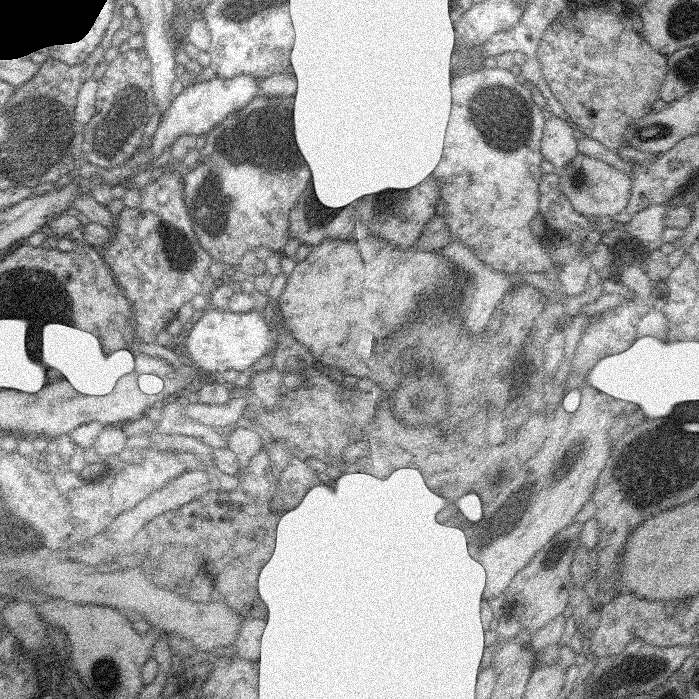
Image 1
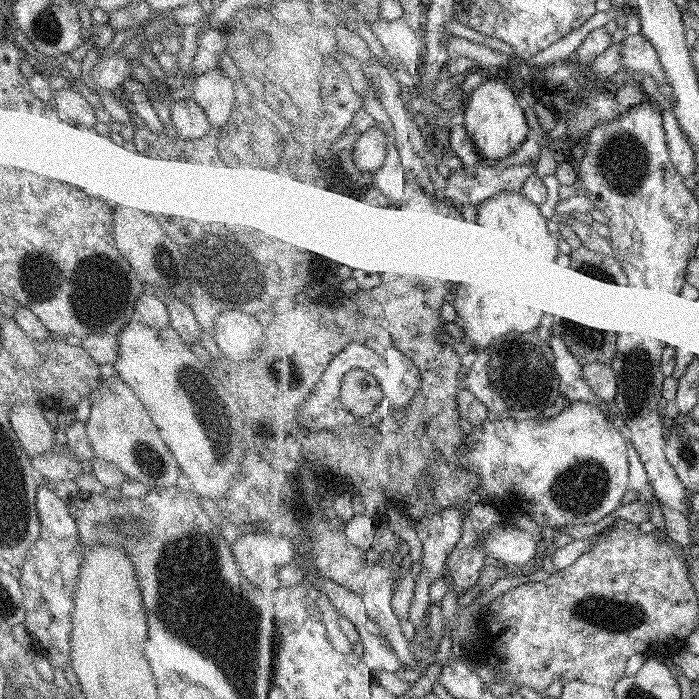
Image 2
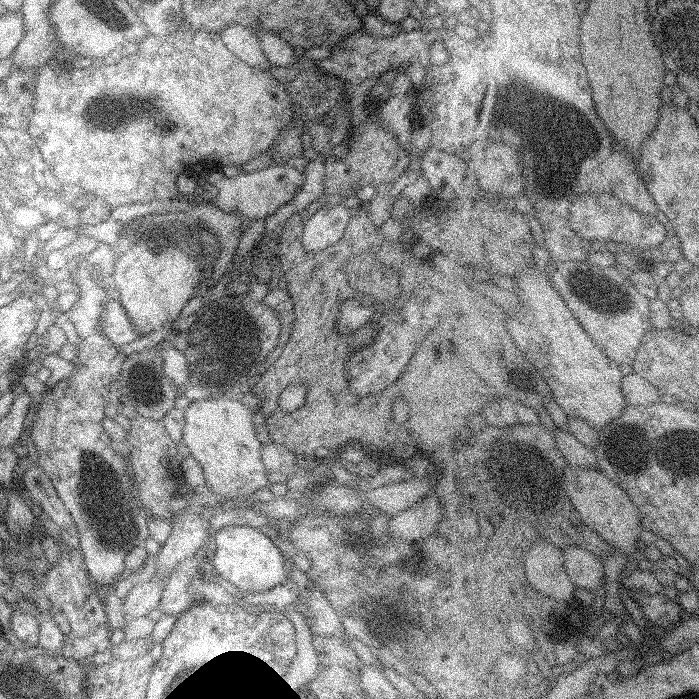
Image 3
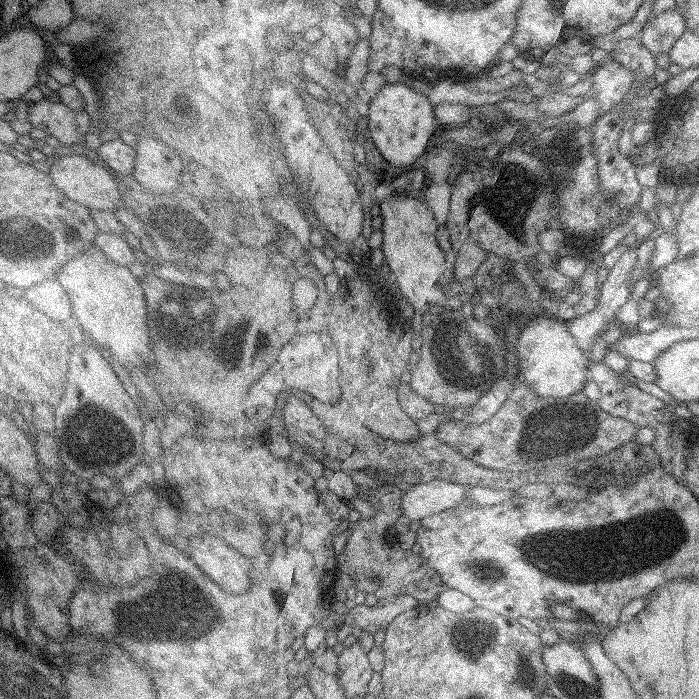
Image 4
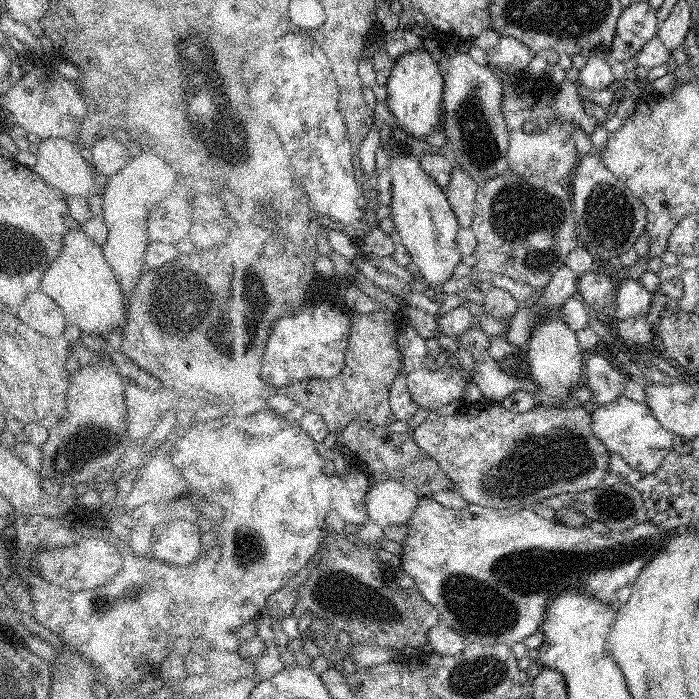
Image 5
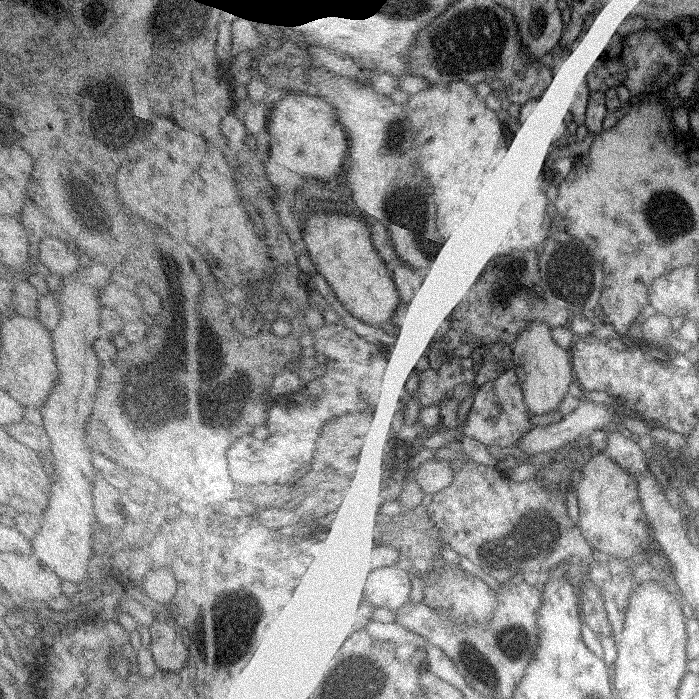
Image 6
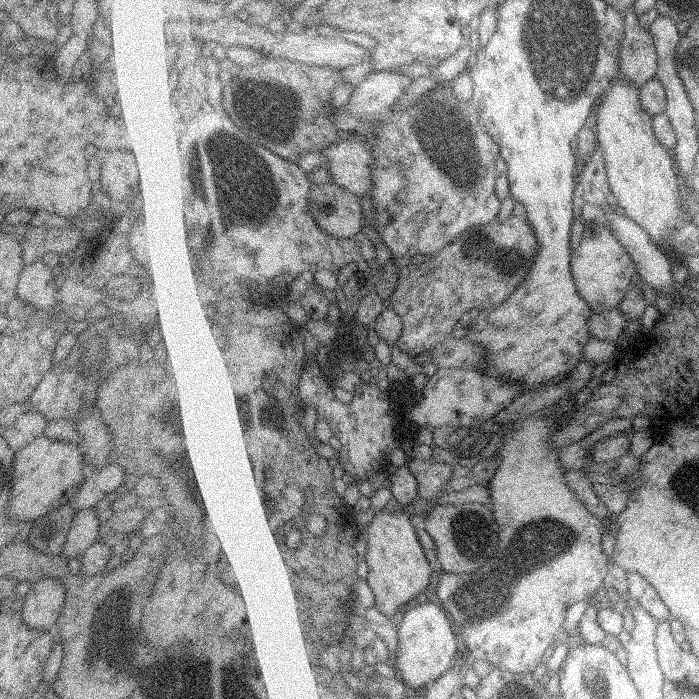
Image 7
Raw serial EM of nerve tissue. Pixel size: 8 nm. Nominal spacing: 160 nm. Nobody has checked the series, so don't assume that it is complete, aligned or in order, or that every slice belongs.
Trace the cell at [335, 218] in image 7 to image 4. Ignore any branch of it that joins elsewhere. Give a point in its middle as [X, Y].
[427, 500]

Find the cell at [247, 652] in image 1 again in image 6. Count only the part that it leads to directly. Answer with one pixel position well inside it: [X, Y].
[57, 257]

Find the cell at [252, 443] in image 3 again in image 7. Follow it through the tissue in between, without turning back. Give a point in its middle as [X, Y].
[398, 563]

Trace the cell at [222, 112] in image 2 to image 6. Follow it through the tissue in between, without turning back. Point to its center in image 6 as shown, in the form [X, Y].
[67, 540]

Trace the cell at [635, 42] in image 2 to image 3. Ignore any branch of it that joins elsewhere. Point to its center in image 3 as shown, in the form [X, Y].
[138, 601]

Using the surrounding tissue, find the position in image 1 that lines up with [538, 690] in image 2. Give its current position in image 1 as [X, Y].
[688, 120]

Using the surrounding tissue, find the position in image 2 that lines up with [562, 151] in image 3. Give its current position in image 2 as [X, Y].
[180, 595]

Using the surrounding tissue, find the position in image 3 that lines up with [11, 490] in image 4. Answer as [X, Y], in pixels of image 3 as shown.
[696, 263]

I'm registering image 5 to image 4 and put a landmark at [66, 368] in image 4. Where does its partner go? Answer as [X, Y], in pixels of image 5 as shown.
[61, 389]

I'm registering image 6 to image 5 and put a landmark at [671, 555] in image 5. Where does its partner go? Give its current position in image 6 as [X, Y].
[648, 653]

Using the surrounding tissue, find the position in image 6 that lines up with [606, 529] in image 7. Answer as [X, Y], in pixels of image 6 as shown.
[548, 227]

